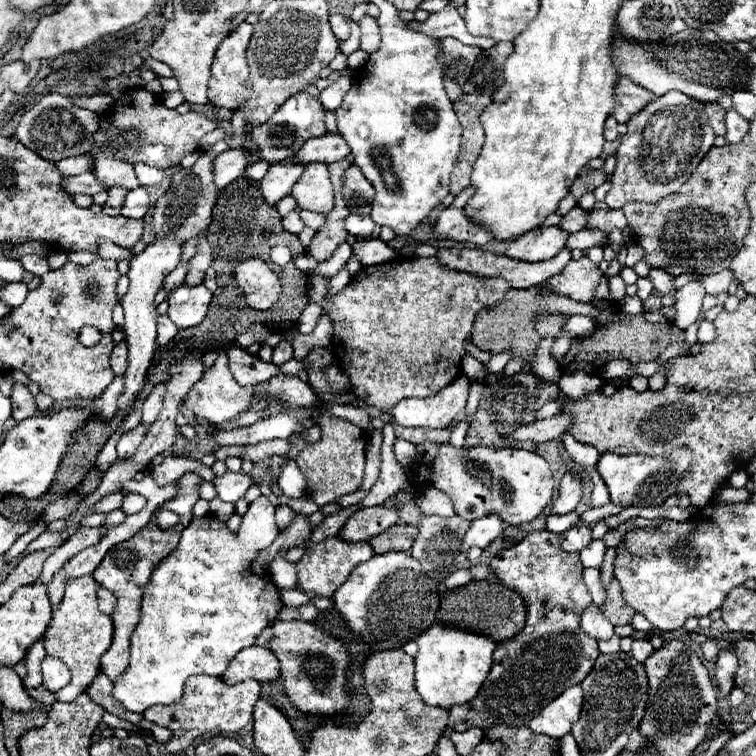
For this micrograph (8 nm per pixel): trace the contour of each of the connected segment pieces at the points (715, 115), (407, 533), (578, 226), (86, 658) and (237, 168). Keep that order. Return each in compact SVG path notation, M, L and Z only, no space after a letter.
M704 104L704 112L708 114L708 124L712 126L714 134L724 136L726 124L724 124L724 110L720 108L720 104Z
M394 524L380 536L374 536L368 544L376 554L386 554L386 552L398 552L398 550L408 550L416 538L418 528L408 526L408 524Z
M574 206L574 208L560 220L560 224L558 224L558 228L564 230L564 232L568 232L568 234L578 232L578 230L582 230L584 226L586 226L586 212L584 212L580 206Z
M80 576L76 580L70 580L66 584L64 600L54 610L52 622L46 630L46 652L50 656L60 658L72 674L70 684L56 692L56 700L60 702L72 702L78 694L82 694L88 688L88 684L94 680L98 672L100 656L104 654L104 650L108 650L112 642L112 618L98 610L96 590L98 584L92 576Z
M230 148L216 156L214 168L216 168L216 186L224 188L232 180L240 178L250 164L250 154L244 148Z

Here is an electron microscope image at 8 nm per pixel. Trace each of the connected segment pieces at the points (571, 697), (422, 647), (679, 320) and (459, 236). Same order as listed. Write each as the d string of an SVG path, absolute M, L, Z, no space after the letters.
M572 686L558 698L554 698L538 716L534 716L528 728L536 734L562 738L580 718L580 710L582 710L582 688Z
M434 624L416 642L416 690L422 696L424 704L448 710L456 704L470 702L478 694L492 666L492 652L496 648L496 642L492 642L492 638Z
M690 282L680 288L678 292L678 314L676 314L676 326L680 330L686 330L690 324L698 322L702 316L702 300L706 292L700 282Z
M468 186L464 188L456 200L442 210L434 230L438 238L448 238L454 242L468 242L474 246L486 246L492 240L492 232L488 232L488 228L482 228L478 222L470 220L464 214L464 206L468 204L468 200L474 196L476 188Z

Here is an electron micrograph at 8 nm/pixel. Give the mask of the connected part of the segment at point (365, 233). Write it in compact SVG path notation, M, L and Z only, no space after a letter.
M350 214L348 216L348 232L352 236L360 236L360 238L368 238L374 230L374 220L370 216L364 216L364 214Z

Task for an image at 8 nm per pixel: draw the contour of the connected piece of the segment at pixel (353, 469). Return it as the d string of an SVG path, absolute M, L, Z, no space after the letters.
M324 412L317 423L322 438L316 444L308 444L298 456L296 464L308 478L308 494L318 506L338 502L338 498L356 492L364 480L364 430Z

